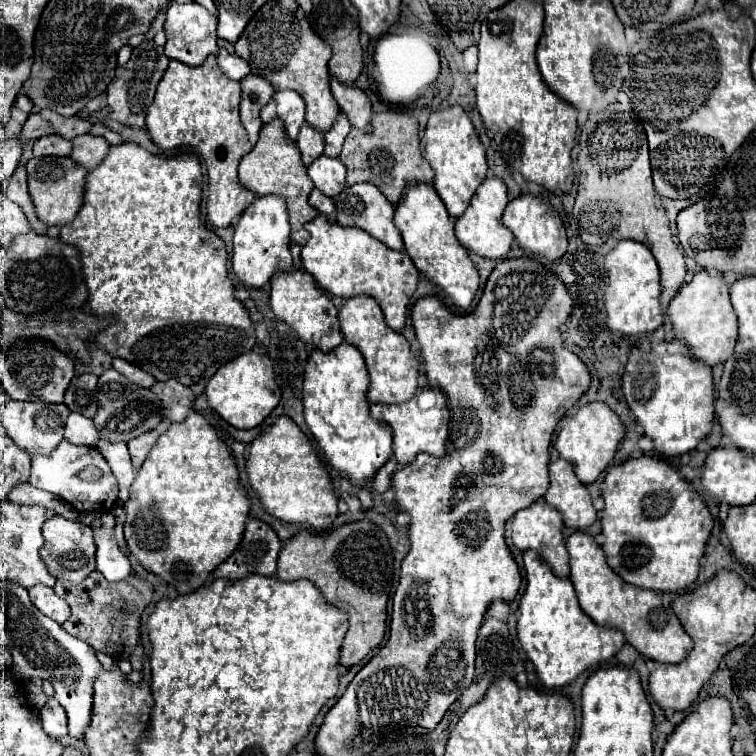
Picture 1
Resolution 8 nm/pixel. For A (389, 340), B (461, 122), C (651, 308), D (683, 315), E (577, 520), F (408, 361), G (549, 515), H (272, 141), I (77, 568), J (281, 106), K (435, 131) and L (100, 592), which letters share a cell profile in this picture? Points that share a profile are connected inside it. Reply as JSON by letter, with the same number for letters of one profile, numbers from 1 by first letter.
{"A":1,"B":2,"C":3,"D":4,"E":5,"F":1,"G":6,"H":7,"I":8,"J":9,"K":2,"L":10}

